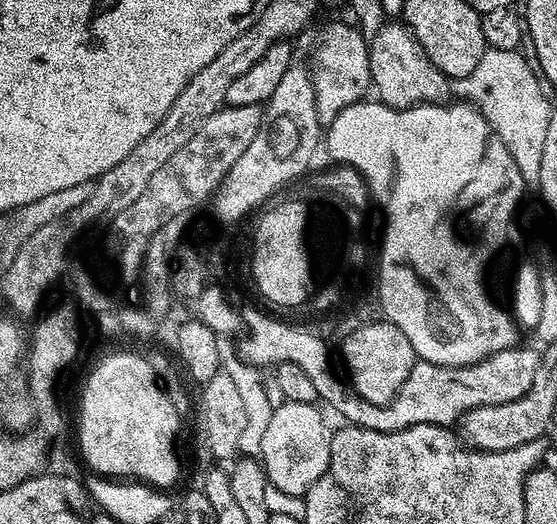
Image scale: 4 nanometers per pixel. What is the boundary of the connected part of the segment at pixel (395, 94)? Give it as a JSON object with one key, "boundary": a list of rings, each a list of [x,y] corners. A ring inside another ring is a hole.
{"boundary":[[[387,22],[378,34],[369,38],[368,58],[372,89],[381,104],[392,109],[408,109],[419,104],[441,104],[451,94],[449,78],[438,71],[429,61],[429,57],[417,43],[408,27],[401,22]]]}

